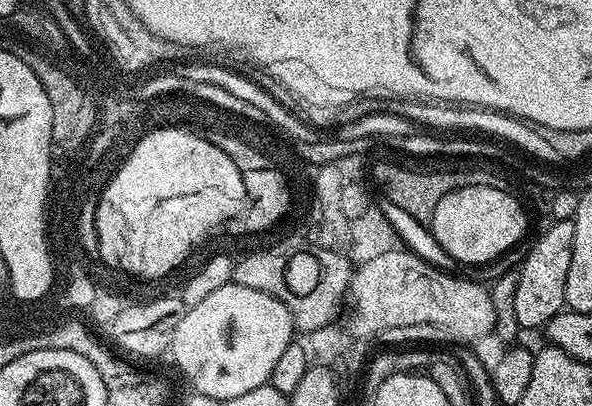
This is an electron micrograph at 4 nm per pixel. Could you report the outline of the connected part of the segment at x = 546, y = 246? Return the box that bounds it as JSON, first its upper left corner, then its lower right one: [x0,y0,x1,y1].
[516,221,576,331]

